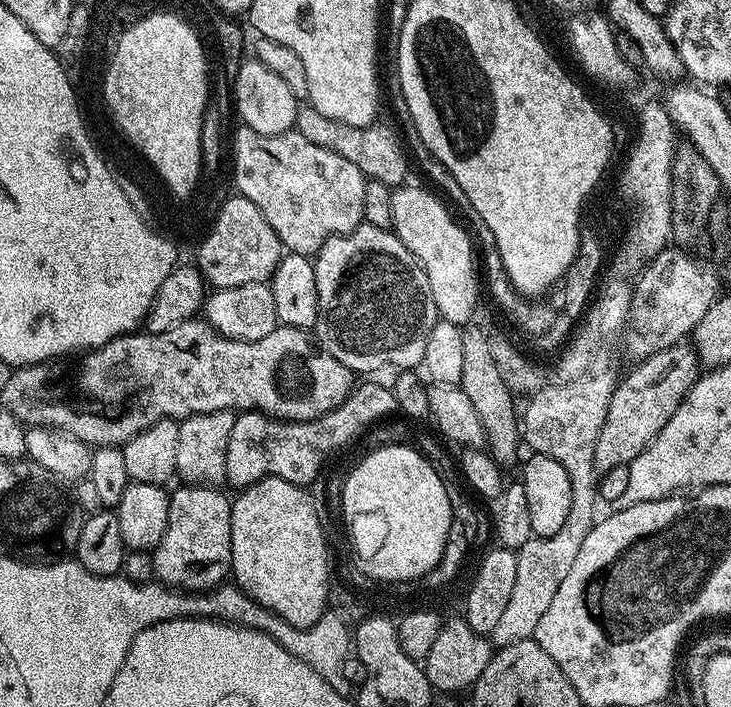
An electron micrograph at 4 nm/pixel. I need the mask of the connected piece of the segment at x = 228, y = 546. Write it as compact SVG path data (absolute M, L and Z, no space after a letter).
M181 483L179 487L173 487L168 497L166 534L150 553L155 579L181 592L208 592L225 583L232 571L232 500L224 497L220 488L207 488L205 484Z

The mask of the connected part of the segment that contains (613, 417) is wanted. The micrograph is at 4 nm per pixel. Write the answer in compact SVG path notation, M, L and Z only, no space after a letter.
M681 342L658 350L653 356L643 357L637 364L640 364L637 368L626 372L620 383L616 385L613 397L610 398L606 420L600 430L595 448L595 468L600 474L609 472L614 466L629 465L634 458L638 458L638 454L642 454L642 450L646 450L646 446L650 446L650 442L654 442L654 438L660 433L662 426L666 426L666 422L670 422L670 418L674 418L674 410L678 410L678 406L686 398L686 394L702 374L702 365L696 356L696 349L688 342Z

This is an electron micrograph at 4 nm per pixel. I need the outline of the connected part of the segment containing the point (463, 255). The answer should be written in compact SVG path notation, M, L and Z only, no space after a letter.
M400 186L393 191L391 231L422 266L430 282L430 294L434 294L439 319L467 325L471 321L468 319L476 312L480 290L482 294L481 281L476 281L478 260L472 257L473 237L464 233L463 226L448 213L447 206L439 200L440 196L435 191L408 187Z

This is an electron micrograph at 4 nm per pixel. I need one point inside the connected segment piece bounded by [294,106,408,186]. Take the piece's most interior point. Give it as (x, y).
(374, 148)

